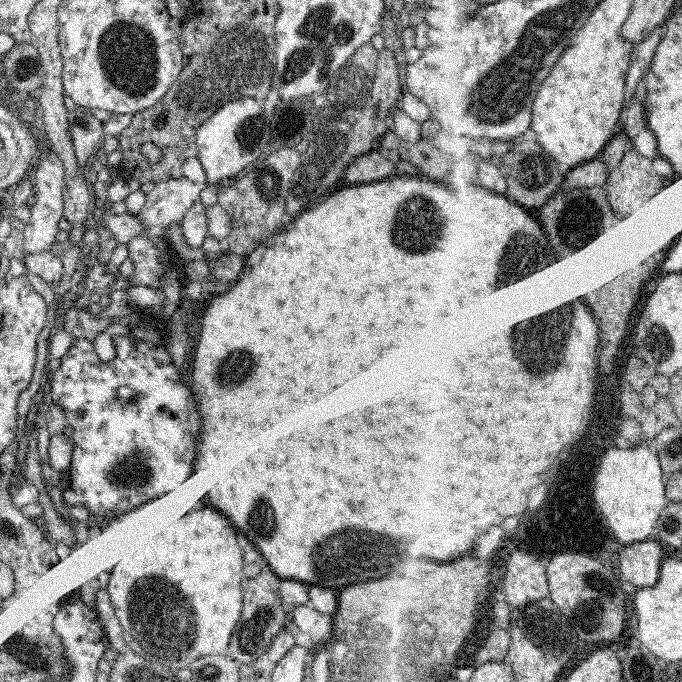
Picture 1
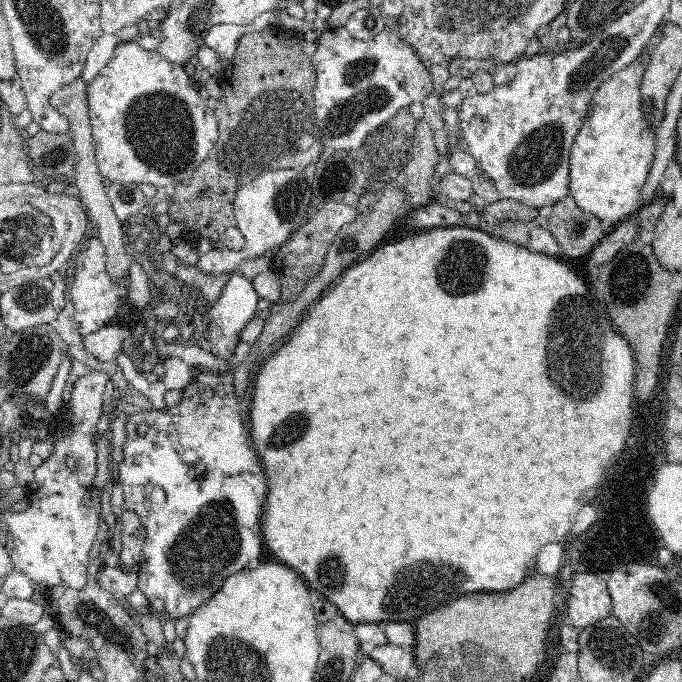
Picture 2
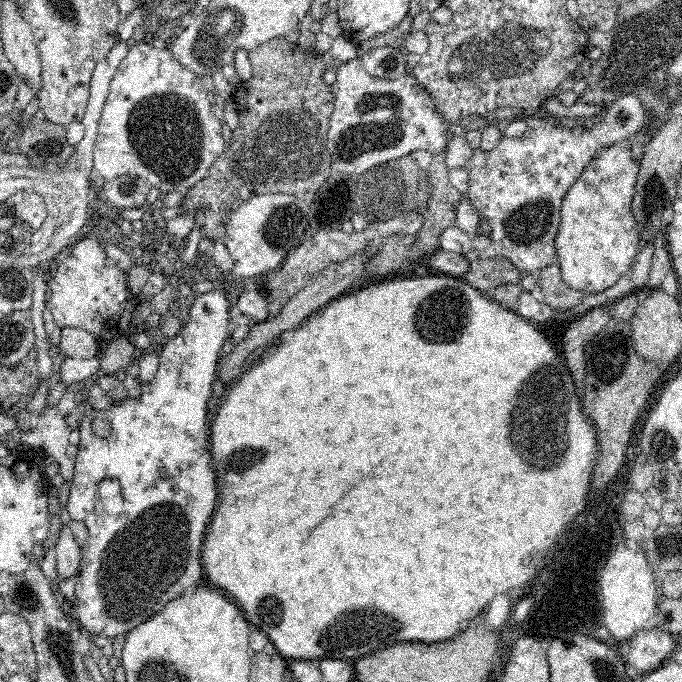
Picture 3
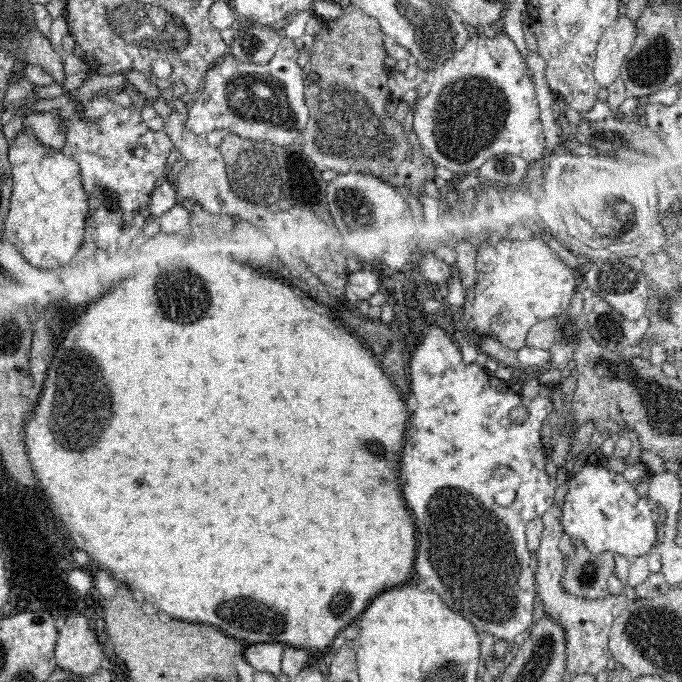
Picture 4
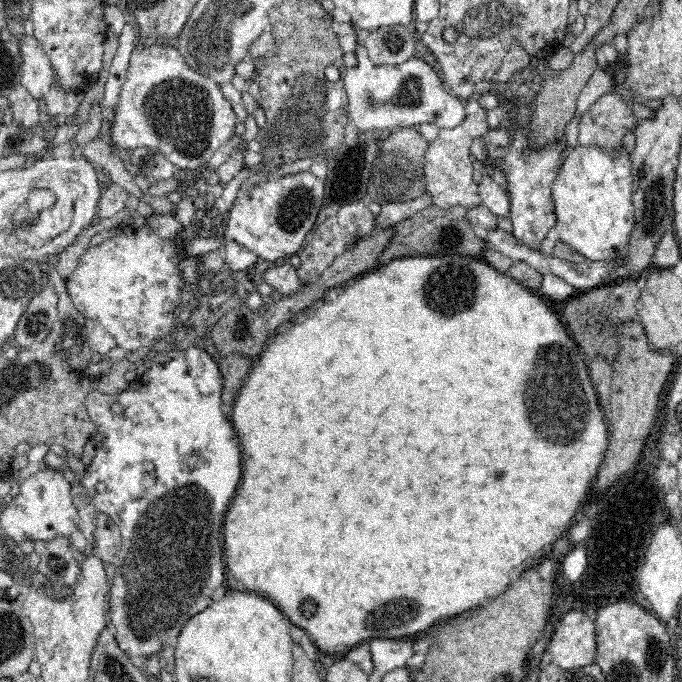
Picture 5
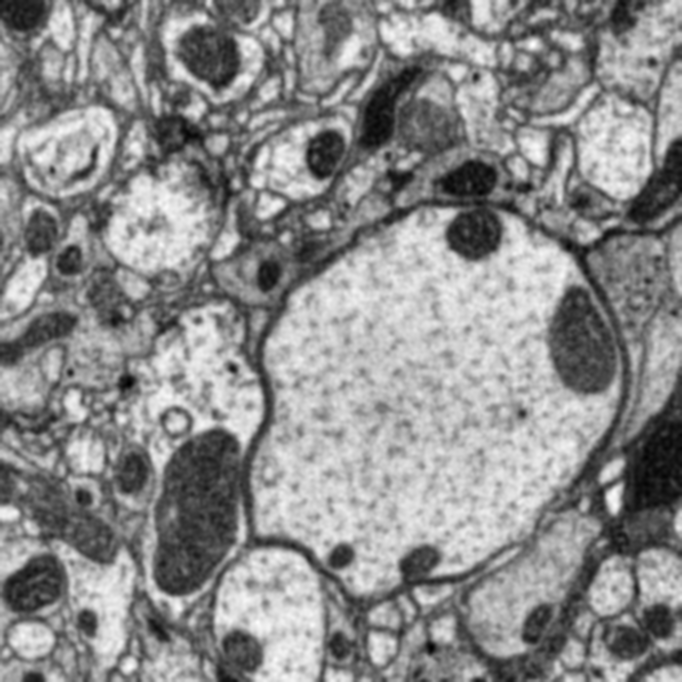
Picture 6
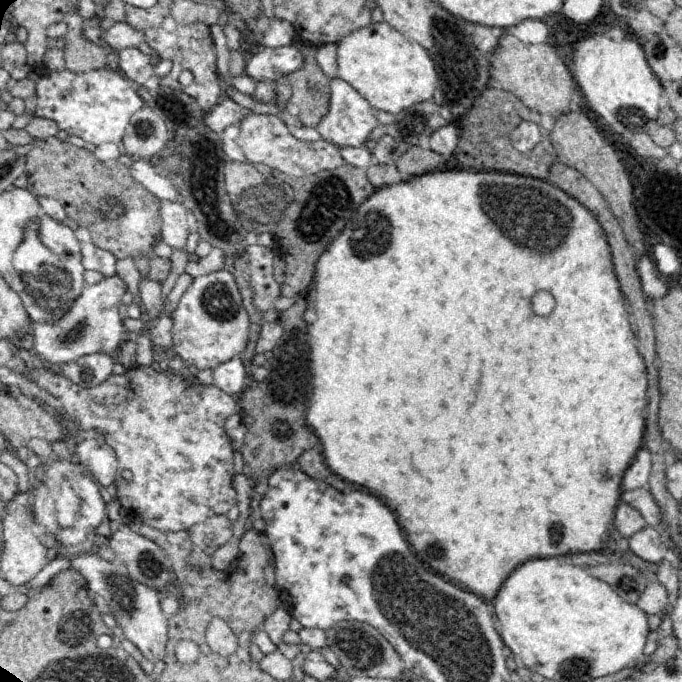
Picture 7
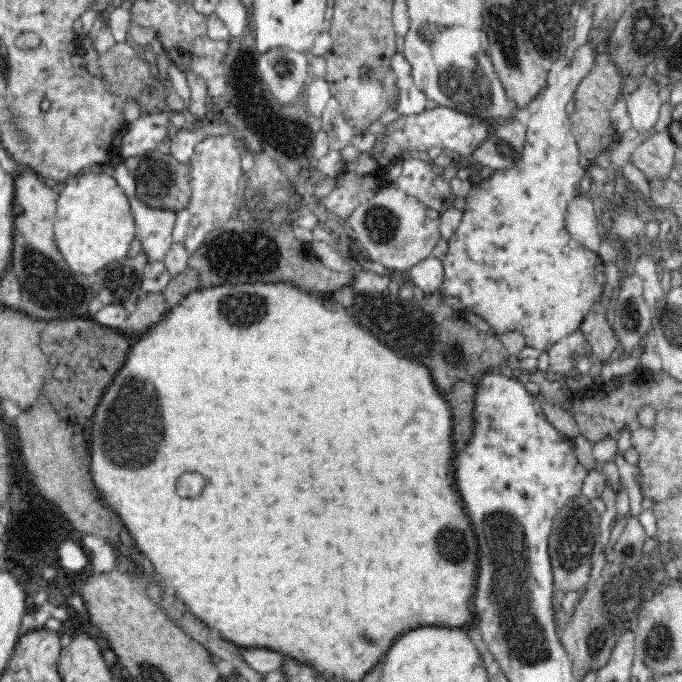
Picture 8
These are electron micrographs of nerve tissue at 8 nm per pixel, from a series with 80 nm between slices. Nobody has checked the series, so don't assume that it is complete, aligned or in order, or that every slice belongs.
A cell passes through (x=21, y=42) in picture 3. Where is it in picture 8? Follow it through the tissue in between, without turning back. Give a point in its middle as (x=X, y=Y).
(x=643, y=106)

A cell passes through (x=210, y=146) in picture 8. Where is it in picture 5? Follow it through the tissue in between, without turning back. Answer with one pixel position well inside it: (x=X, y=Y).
(x=449, y=175)

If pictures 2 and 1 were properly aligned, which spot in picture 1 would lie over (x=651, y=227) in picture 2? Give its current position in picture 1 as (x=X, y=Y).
(x=608, y=185)

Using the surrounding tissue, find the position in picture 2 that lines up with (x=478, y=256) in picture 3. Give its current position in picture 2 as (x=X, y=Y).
(x=489, y=208)

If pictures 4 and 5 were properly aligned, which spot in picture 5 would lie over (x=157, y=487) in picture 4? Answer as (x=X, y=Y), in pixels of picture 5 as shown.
(x=483, y=473)

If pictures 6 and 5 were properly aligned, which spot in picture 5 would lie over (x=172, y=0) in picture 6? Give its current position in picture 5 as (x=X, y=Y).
(x=147, y=60)

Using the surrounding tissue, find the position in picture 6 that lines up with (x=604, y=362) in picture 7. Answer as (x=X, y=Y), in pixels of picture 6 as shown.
(x=508, y=503)

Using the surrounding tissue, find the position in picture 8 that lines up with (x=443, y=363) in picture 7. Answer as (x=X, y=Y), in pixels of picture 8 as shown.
(x=298, y=436)

